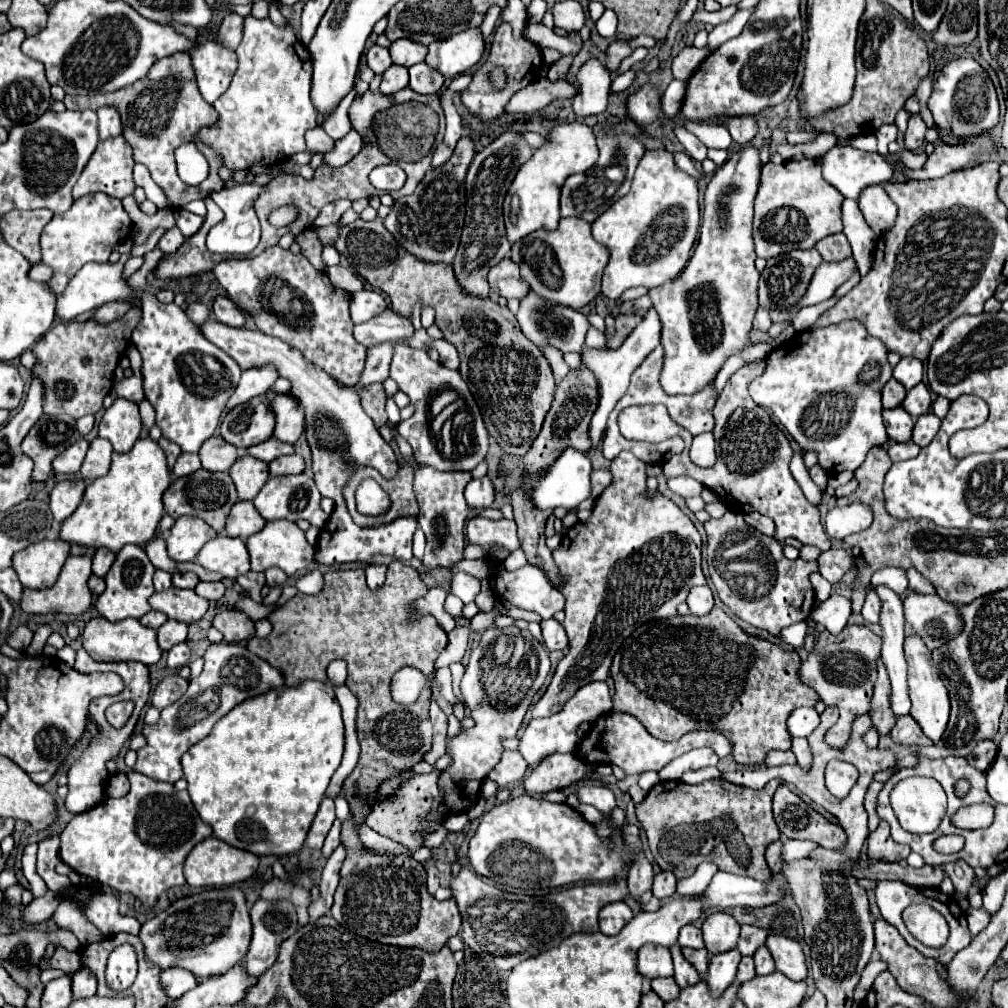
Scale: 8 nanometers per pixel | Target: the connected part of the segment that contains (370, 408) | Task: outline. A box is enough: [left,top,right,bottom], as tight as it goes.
[361,384,387,426]

